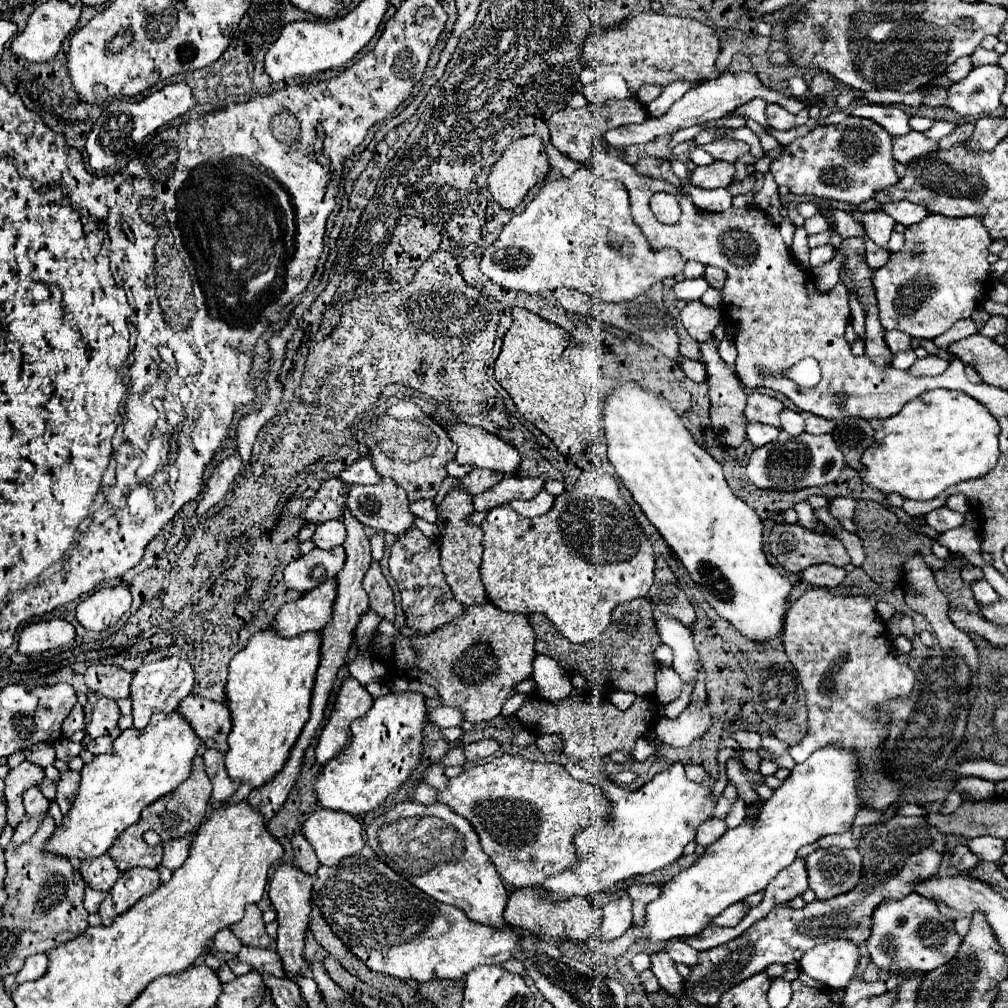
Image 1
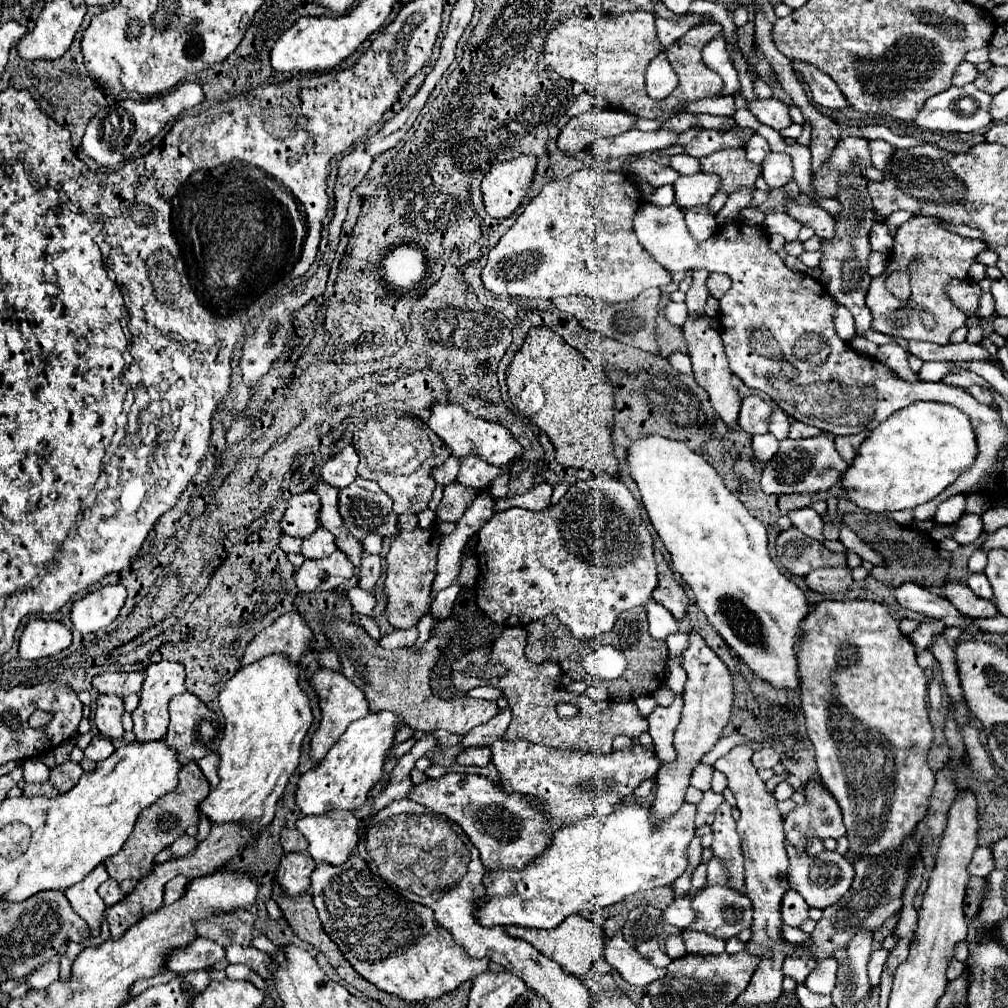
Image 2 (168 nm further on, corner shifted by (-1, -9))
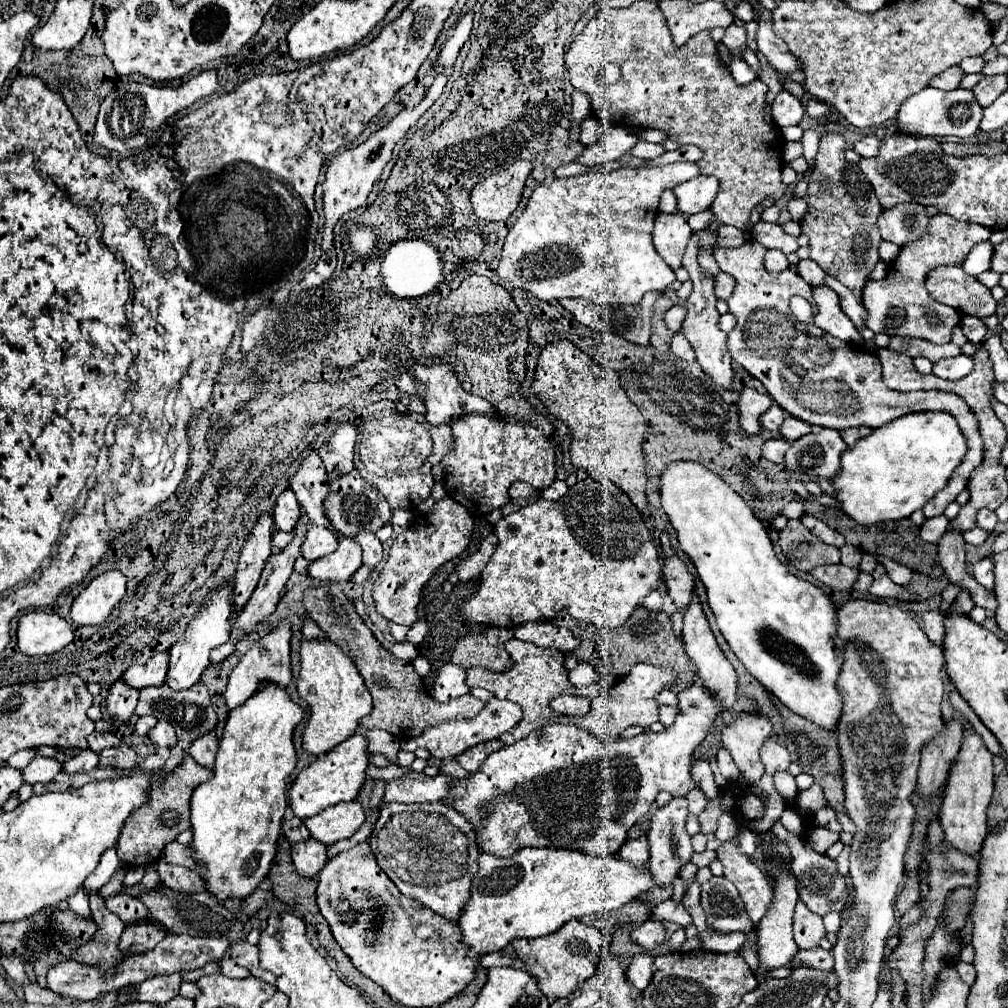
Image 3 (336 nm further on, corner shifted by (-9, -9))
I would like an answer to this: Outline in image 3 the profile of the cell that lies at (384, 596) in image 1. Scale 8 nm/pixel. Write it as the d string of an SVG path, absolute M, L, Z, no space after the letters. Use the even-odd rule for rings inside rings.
M361 531L361 533L357 533L357 543L363 547L363 563L369 565L371 569L375 569L375 565L377 565L377 563L381 561L381 557L383 557L381 541L375 537L375 533Z

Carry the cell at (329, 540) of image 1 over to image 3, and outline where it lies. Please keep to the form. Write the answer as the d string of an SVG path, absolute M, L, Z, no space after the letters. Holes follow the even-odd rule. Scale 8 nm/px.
M311 525L307 531L307 537L305 537L305 543L301 547L301 555L307 561L313 561L313 559L321 559L321 557L333 553L335 549L337 549L335 533L327 527Z

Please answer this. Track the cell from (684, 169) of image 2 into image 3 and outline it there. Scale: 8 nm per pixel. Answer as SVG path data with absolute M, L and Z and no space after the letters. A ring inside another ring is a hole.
M691 161L673 163L665 167L641 167L641 169L611 169L589 171L577 177L555 179L549 185L537 185L529 197L529 203L517 223L509 229L503 243L503 257L499 263L501 281L531 291L539 299L563 299L581 297L595 301L601 307L607 305L637 305L647 291L661 291L675 283L673 269L657 255L651 233L657 217L657 205L665 189L673 189L699 175L699 169Z

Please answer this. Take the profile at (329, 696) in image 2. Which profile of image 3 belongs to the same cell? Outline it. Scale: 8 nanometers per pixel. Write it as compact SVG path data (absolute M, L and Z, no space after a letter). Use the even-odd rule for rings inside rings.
M329 637L303 641L299 665L301 669L297 679L297 693L311 709L311 717L303 729L303 749L313 755L321 755L357 731L359 719L373 709L371 695L363 685L357 667L339 649L339 645L331 643Z

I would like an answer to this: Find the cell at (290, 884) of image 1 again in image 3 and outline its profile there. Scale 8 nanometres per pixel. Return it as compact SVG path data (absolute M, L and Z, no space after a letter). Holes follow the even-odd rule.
M309 837L297 845L293 845L291 851L295 869L303 875L303 877L315 877L319 875L319 871L323 869L323 865L327 863L327 855L325 855L325 845L321 845L317 839Z

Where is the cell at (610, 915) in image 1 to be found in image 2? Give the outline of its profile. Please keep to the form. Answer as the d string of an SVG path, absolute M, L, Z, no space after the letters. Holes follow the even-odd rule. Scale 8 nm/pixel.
M617 931L607 943L605 943L605 959L621 973L621 977L639 987L647 987L649 983L665 977L666 969L657 969L649 965L623 937L621 931Z

